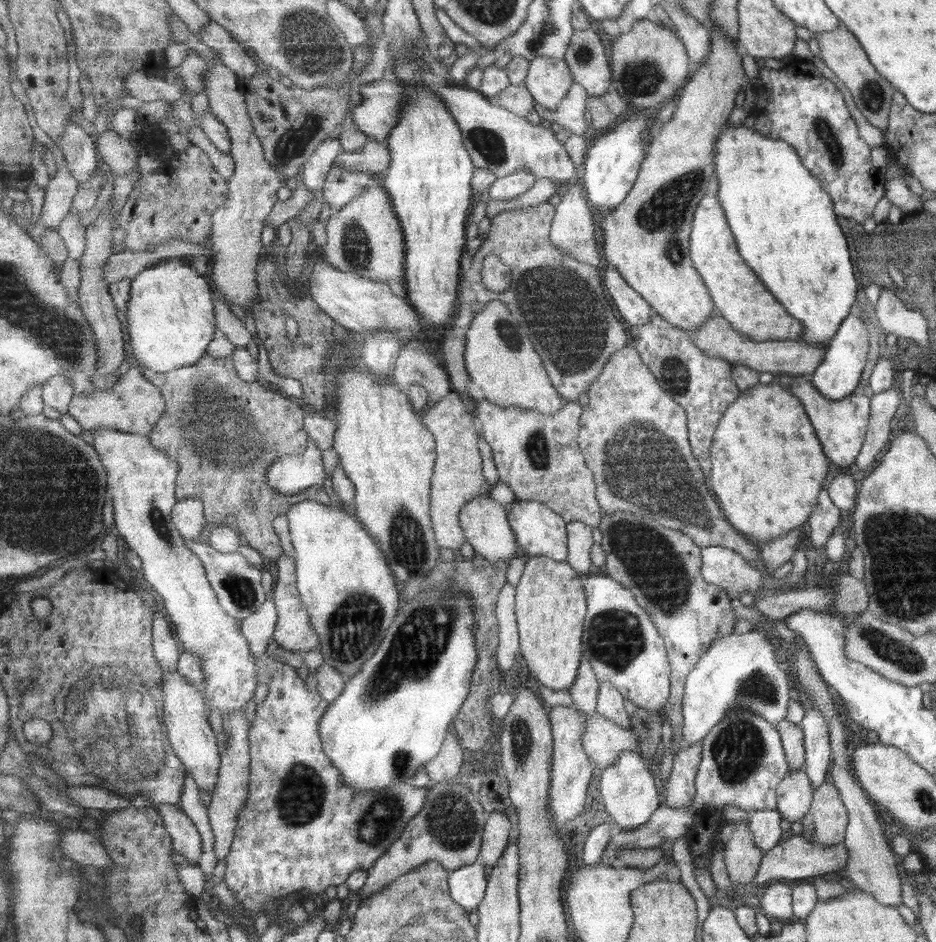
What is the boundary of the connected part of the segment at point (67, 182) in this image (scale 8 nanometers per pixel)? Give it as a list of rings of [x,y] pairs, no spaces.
[[[68,160],[65,161],[66,164],[59,169],[56,177],[48,184],[42,210],[42,220],[52,230],[59,230],[63,220],[70,214],[81,186],[72,175]]]

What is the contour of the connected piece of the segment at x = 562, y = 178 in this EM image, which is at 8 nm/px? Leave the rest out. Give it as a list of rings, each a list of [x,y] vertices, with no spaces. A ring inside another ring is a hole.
[[[432,86],[432,90],[440,94],[440,98],[448,104],[448,110],[452,110],[456,120],[460,122],[464,142],[471,151],[477,168],[490,170],[498,179],[525,168],[539,178],[557,179],[564,188],[580,179],[582,166],[572,162],[564,142],[556,138],[552,126],[532,124],[527,117],[492,102],[481,90],[444,86]]]

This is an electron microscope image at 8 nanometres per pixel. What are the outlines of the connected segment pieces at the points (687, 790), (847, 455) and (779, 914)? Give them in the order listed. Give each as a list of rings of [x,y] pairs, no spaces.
[[[703,742],[684,744],[675,751],[673,771],[667,784],[666,804],[675,809],[694,805],[703,760]]]
[[[808,375],[795,376],[790,390],[801,401],[827,460],[842,468],[854,464],[867,432],[870,400],[863,394],[854,394],[842,401],[827,400],[812,387]]]
[[[772,882],[765,886],[765,890],[760,899],[760,911],[774,919],[793,920],[791,889],[782,883]]]

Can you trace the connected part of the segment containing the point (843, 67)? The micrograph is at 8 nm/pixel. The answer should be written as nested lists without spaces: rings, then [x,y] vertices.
[[[839,22],[839,26],[834,30],[815,33],[813,36],[818,40],[821,60],[850,90],[853,100],[864,118],[879,128],[883,136],[886,136],[888,115],[890,115],[890,107],[892,106],[892,86],[876,72],[872,63],[866,58],[866,53],[859,40],[846,29],[842,22]]]

